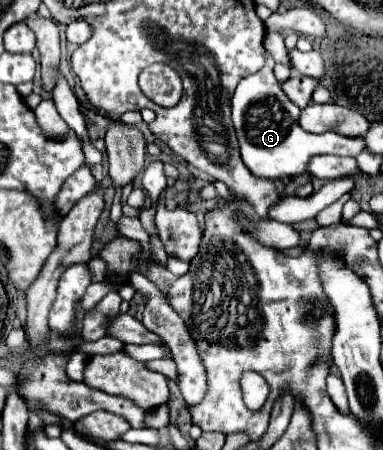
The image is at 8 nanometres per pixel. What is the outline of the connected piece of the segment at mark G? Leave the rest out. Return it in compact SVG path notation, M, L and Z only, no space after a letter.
M267 54L267 62L261 68L261 72L243 78L237 84L235 94L231 98L233 124L235 124L237 140L241 144L241 158L245 166L255 176L279 180L283 176L305 174L311 158L321 154L357 158L365 150L365 140L361 136L345 138L337 132L309 134L299 126L299 108L281 90L281 84L273 76L273 66L275 62Z

